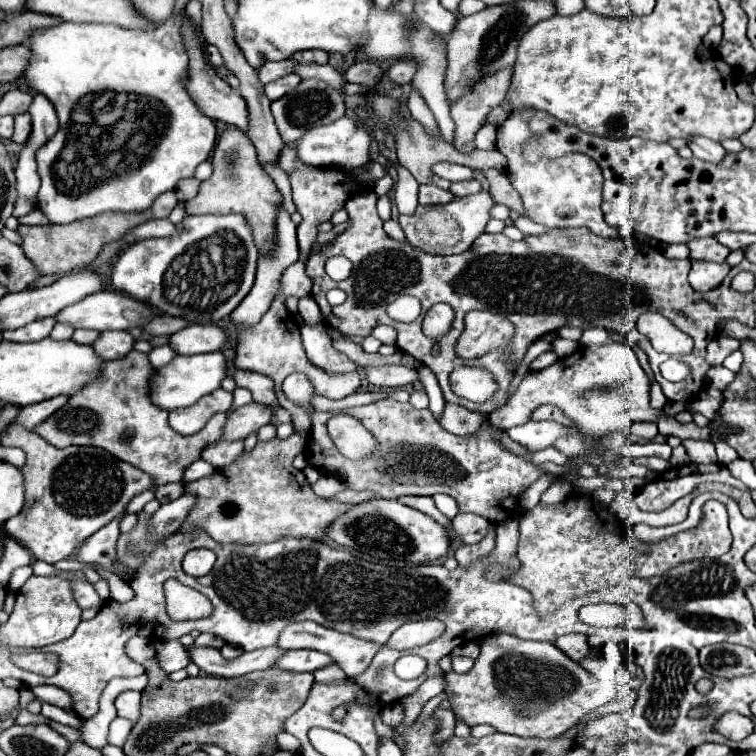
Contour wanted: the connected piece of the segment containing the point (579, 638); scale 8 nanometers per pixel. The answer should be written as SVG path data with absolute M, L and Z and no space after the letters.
M571 633L571 635L563 635L555 641L555 645L573 661L581 663L583 659L587 657L595 657L593 649L589 647L587 643L587 637L585 635L579 635L579 633Z

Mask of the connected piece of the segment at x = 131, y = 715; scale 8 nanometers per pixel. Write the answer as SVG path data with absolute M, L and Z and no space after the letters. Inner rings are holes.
M123 691L115 699L115 709L119 717L137 721L139 719L139 707L141 707L141 693L139 691Z

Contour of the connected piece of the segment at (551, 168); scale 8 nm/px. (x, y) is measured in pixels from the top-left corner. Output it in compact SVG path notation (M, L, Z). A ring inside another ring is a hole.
M531 109L513 111L507 121L497 129L497 149L507 157L507 177L519 191L525 215L545 227L589 227L593 233L603 237L617 237L619 231L603 221L601 211L601 187L603 173L595 161L583 153L567 153L557 159L541 159L535 165L525 163L521 157L521 141L531 139L527 119Z

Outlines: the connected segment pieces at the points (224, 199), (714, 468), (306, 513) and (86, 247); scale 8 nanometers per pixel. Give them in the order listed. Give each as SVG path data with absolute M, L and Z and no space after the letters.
M227 129L221 133L213 153L213 175L201 181L195 199L183 203L187 215L227 215L241 213L253 229L253 239L261 255L271 255L275 249L275 221L277 211L283 203L279 189L273 179L257 163L257 153L251 139L239 129Z
M681 465L667 469L661 477L647 483L637 495L635 505L643 511L657 511L671 507L677 499L689 495L699 483L727 483L737 489L745 489L745 485L735 479L725 465Z
M297 433L289 439L271 439L257 443L251 453L243 453L235 463L217 469L215 475L185 485L187 493L197 497L197 505L189 513L181 531L195 527L205 529L219 543L255 545L281 537L323 539L335 517L341 517L353 505L317 497L303 471L293 467L295 455L305 449L305 439Z
M167 191L155 199L153 207L147 209L147 213L101 213L97 217L73 221L69 225L37 225L37 227L19 225L17 233L23 239L21 247L27 255L27 259L33 261L33 265L41 271L41 275L63 275L63 273L85 267L91 261L95 261L95 257L99 255L99 251L105 245L109 245L113 241L121 241L125 237L125 233L131 231L133 227L145 223L149 219L169 217L169 213L173 211L175 205L177 205L175 191Z

